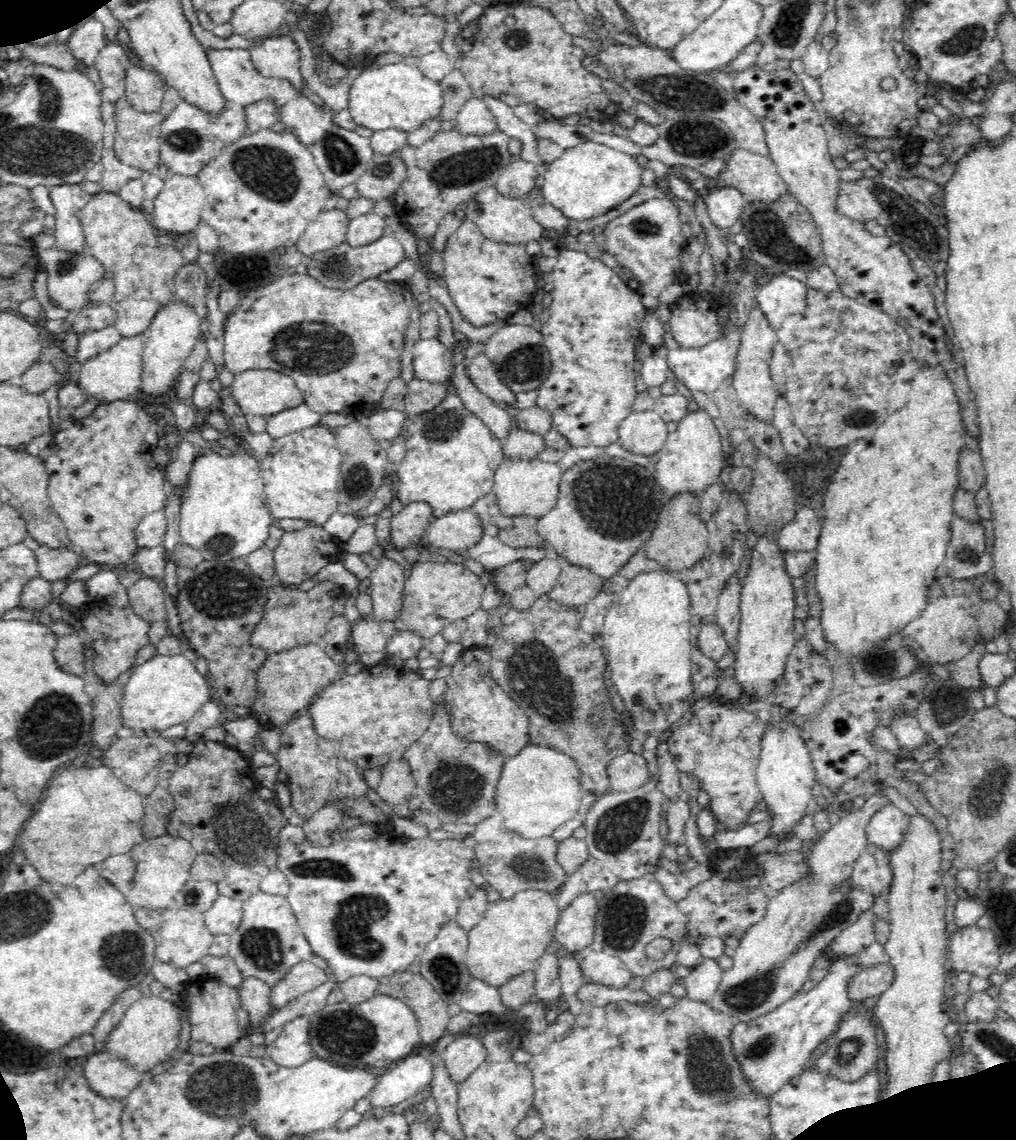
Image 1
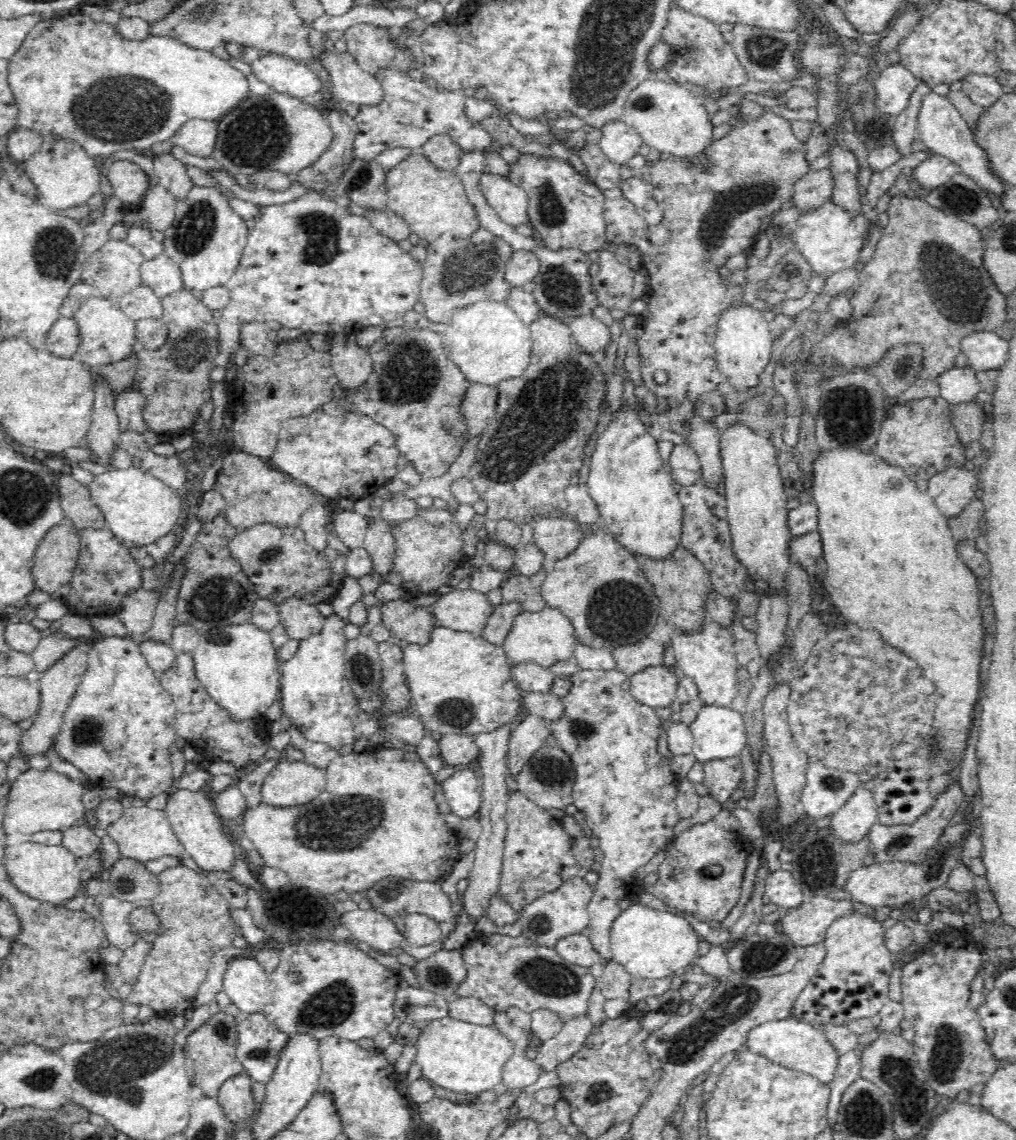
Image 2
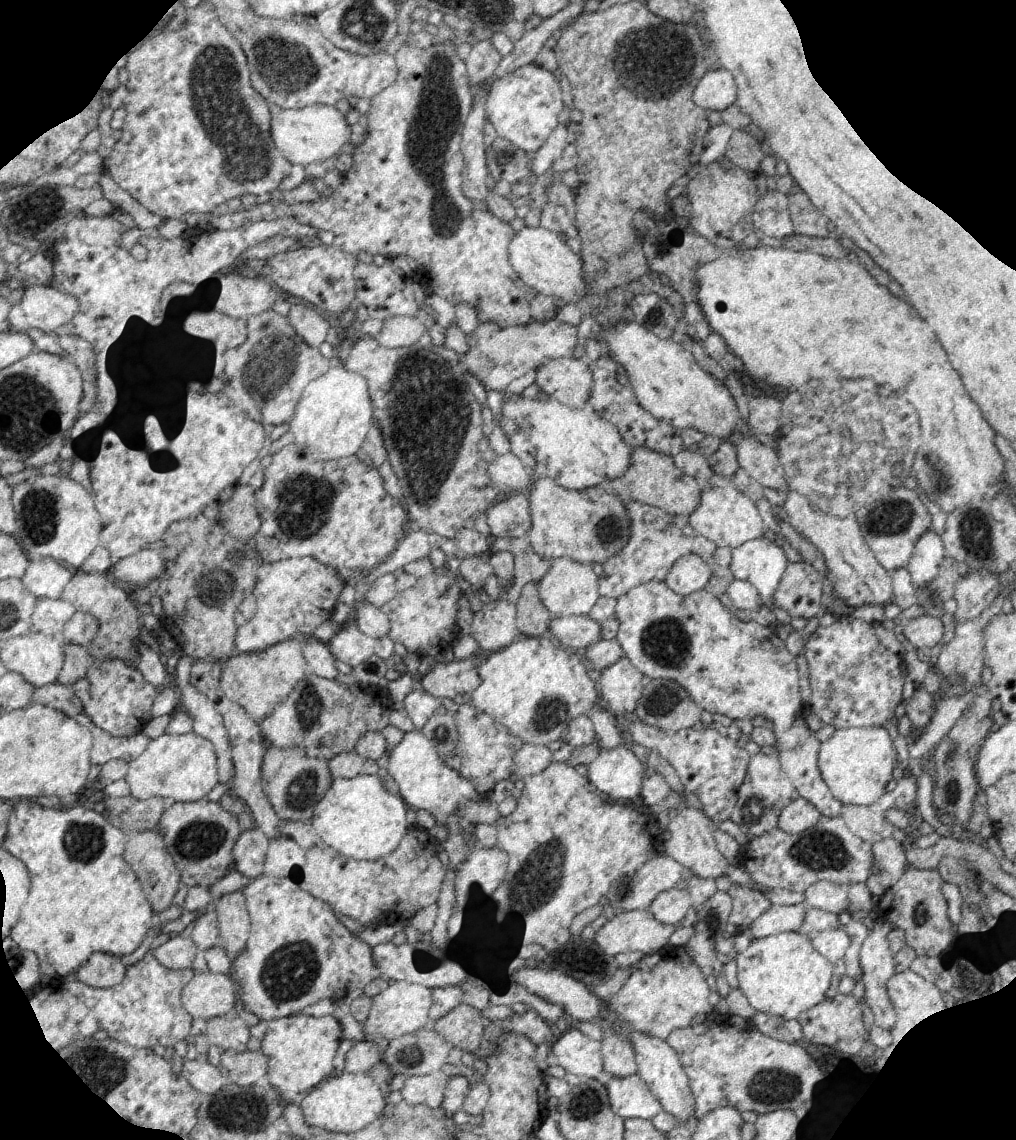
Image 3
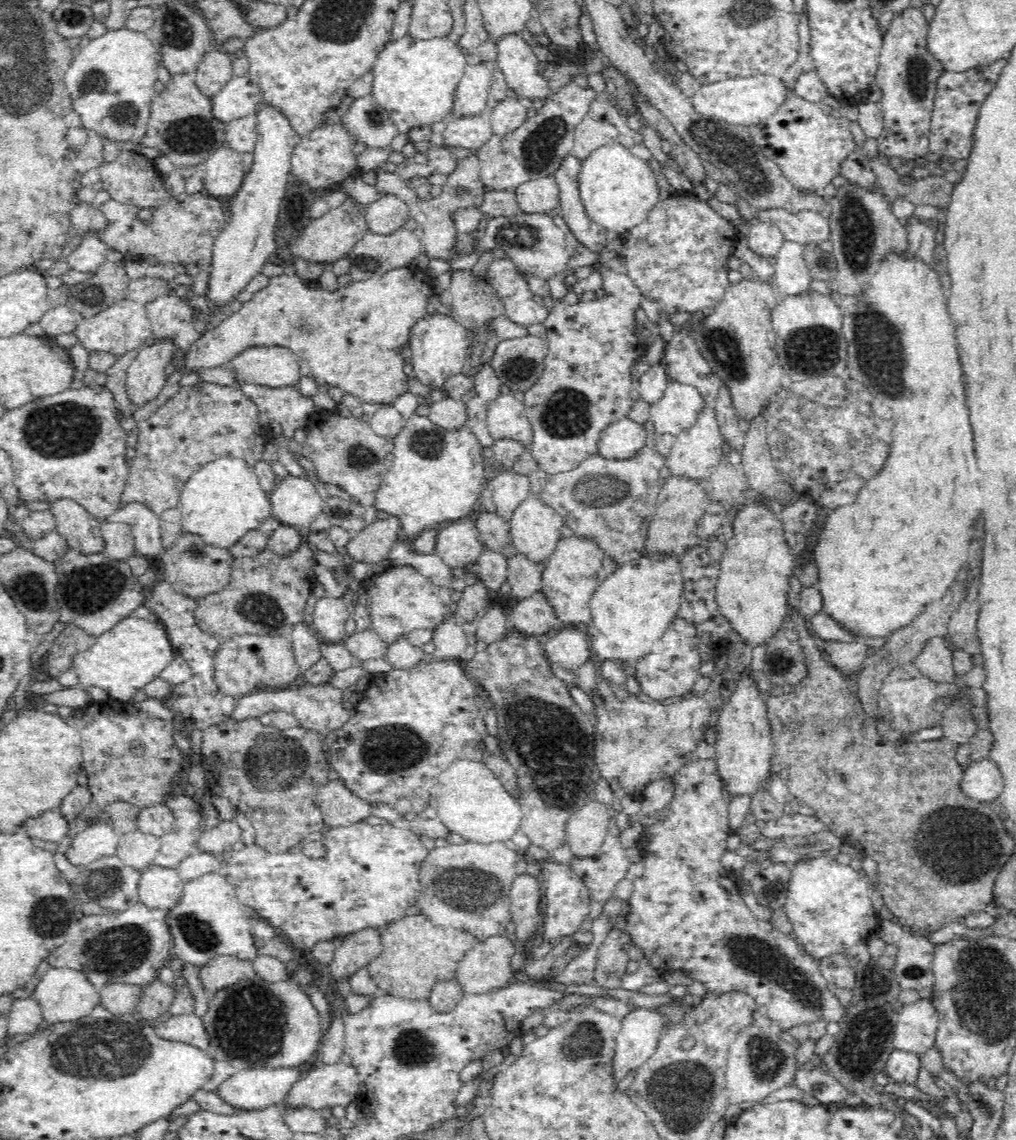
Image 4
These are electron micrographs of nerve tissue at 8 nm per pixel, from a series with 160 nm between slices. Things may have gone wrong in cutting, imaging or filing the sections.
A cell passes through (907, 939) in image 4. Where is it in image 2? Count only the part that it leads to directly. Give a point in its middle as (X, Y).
(935, 171)

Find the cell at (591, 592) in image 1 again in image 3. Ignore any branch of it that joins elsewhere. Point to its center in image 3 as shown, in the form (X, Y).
(510, 518)

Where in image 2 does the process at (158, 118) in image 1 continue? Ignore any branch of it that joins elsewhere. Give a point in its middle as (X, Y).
(213, 1047)

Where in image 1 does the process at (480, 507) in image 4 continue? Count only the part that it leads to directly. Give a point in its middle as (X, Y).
(520, 445)

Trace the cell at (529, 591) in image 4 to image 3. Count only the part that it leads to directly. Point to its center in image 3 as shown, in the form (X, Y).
(529, 565)

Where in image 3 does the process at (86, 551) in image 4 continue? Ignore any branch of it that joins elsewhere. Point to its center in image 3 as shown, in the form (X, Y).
(232, 912)

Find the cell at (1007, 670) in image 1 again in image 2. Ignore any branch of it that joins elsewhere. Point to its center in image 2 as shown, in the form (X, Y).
(957, 385)

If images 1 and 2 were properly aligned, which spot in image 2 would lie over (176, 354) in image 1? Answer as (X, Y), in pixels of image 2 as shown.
(223, 843)

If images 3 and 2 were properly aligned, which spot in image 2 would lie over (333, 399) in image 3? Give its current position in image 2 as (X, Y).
(491, 326)

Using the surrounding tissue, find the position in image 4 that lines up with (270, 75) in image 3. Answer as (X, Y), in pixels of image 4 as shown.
(670, 1094)

